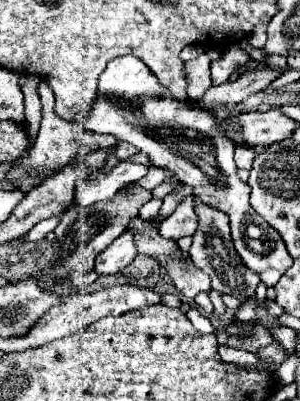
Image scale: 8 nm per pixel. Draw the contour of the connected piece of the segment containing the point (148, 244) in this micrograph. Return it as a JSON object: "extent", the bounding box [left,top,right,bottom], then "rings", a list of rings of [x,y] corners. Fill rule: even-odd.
{"extent":[129,218,211,298],"rings":[[[141,218],[133,220],[129,224],[129,230],[135,230],[137,250],[155,258],[167,270],[171,282],[183,296],[195,298],[199,292],[211,292],[207,274],[195,268],[191,256],[187,252],[181,252],[175,240],[165,240],[157,228],[153,228],[149,222],[143,222]]]}

